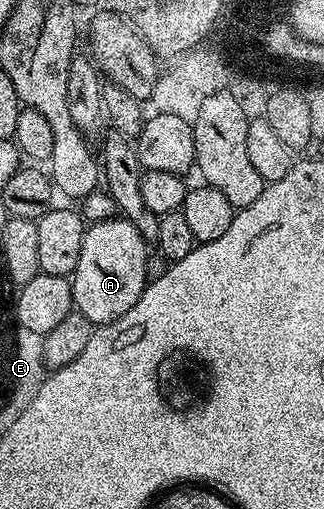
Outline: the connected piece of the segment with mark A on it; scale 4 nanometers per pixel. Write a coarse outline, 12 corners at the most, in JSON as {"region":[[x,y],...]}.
{"region":[[123,217],[91,222],[72,276],[77,314],[122,319],[148,282]]}

